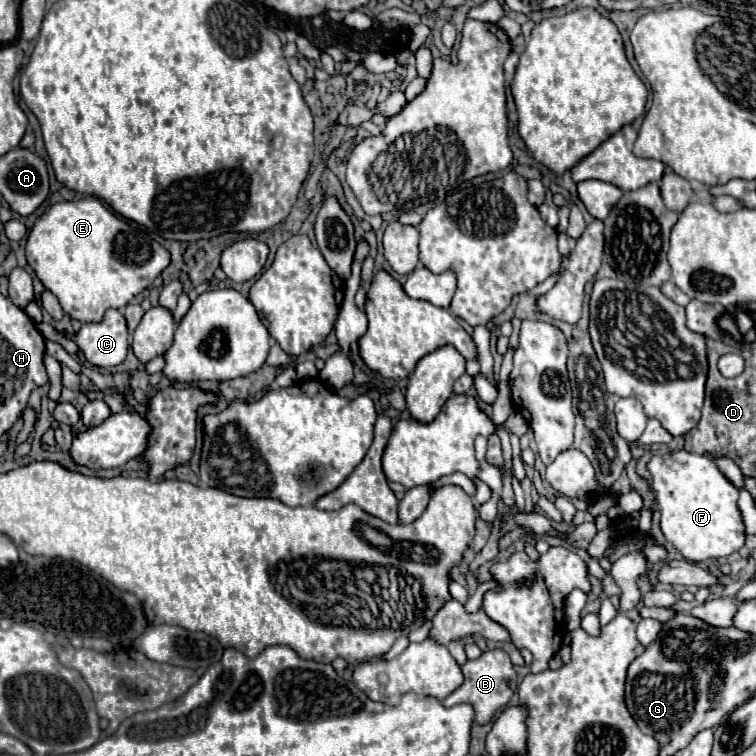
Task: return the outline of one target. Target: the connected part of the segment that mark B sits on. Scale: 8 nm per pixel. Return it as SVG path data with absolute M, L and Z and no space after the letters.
M489 649L479 659L467 661L461 669L465 675L465 683L461 687L457 687L447 699L443 699L443 705L467 703L475 709L475 723L487 725L497 711L505 709L509 705L513 691L517 689L517 673L513 669L513 663L505 651Z

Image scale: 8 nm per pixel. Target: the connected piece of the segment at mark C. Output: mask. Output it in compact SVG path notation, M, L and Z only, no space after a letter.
M107 309L99 323L83 323L73 341L89 363L97 367L115 367L125 361L129 349L125 317L117 309Z

